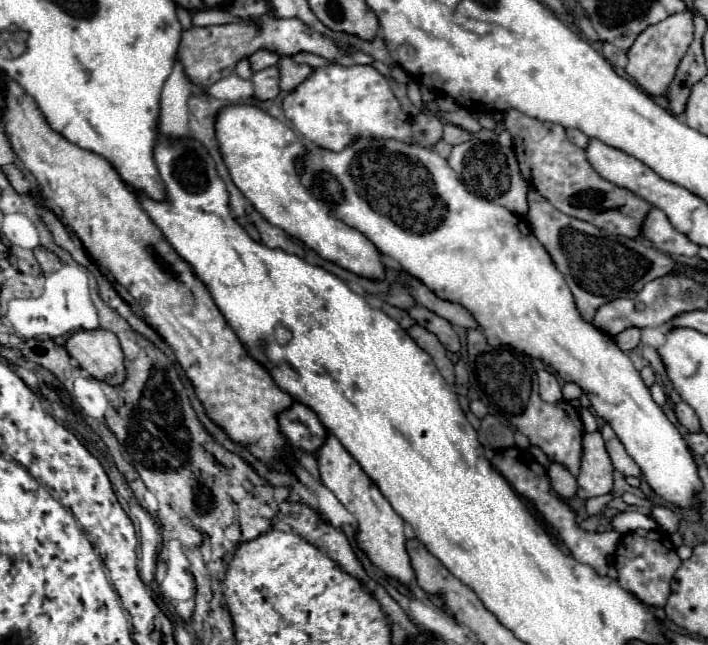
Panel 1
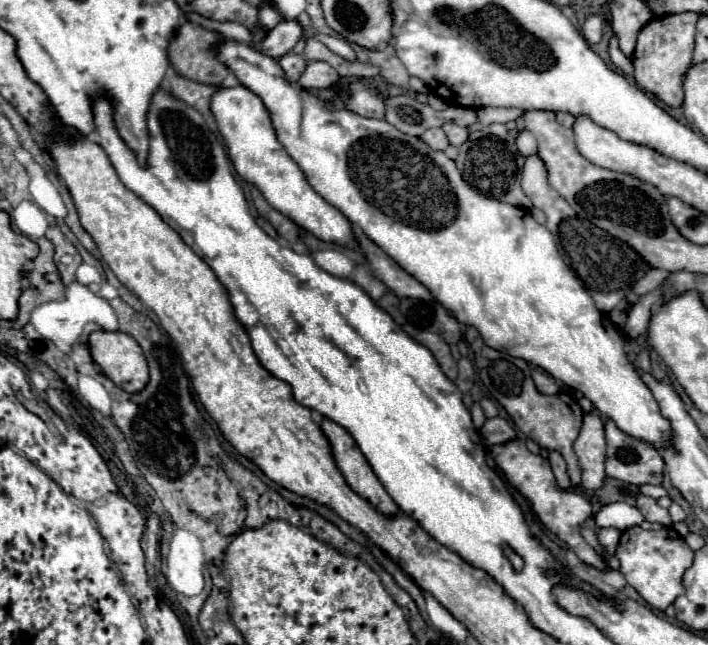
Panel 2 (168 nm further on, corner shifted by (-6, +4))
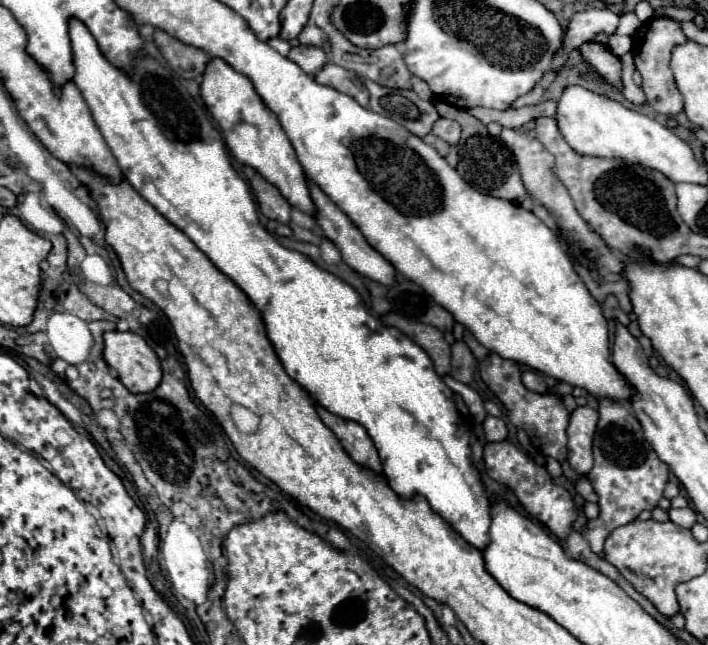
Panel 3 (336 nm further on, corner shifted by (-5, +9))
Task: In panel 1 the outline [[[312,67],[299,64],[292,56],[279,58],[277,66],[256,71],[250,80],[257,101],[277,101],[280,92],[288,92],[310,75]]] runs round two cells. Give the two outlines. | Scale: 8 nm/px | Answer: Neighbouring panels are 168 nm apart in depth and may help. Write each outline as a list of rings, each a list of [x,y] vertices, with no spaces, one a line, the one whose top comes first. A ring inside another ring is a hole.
[[[292,56],[280,57],[276,67],[279,69],[280,92],[295,89],[312,71],[312,67],[295,62]]]
[[[276,66],[267,67],[262,71],[256,71],[250,80],[257,101],[277,101],[280,94],[279,69]]]

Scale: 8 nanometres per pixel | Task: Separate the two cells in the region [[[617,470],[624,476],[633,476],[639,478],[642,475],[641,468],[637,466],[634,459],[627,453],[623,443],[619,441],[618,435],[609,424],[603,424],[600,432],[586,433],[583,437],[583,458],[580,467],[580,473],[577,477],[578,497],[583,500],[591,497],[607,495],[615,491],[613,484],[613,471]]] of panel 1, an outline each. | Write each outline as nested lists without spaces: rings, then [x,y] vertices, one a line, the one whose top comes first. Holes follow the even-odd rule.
[[[603,424],[600,428],[600,434],[605,441],[614,470],[619,471],[624,476],[639,478],[642,475],[641,468],[637,466],[634,459],[627,453],[625,446],[619,441],[619,437],[615,434],[613,428],[609,424]]]
[[[584,432],[583,458],[577,477],[578,497],[587,500],[615,491],[613,471],[603,436],[600,432]]]

